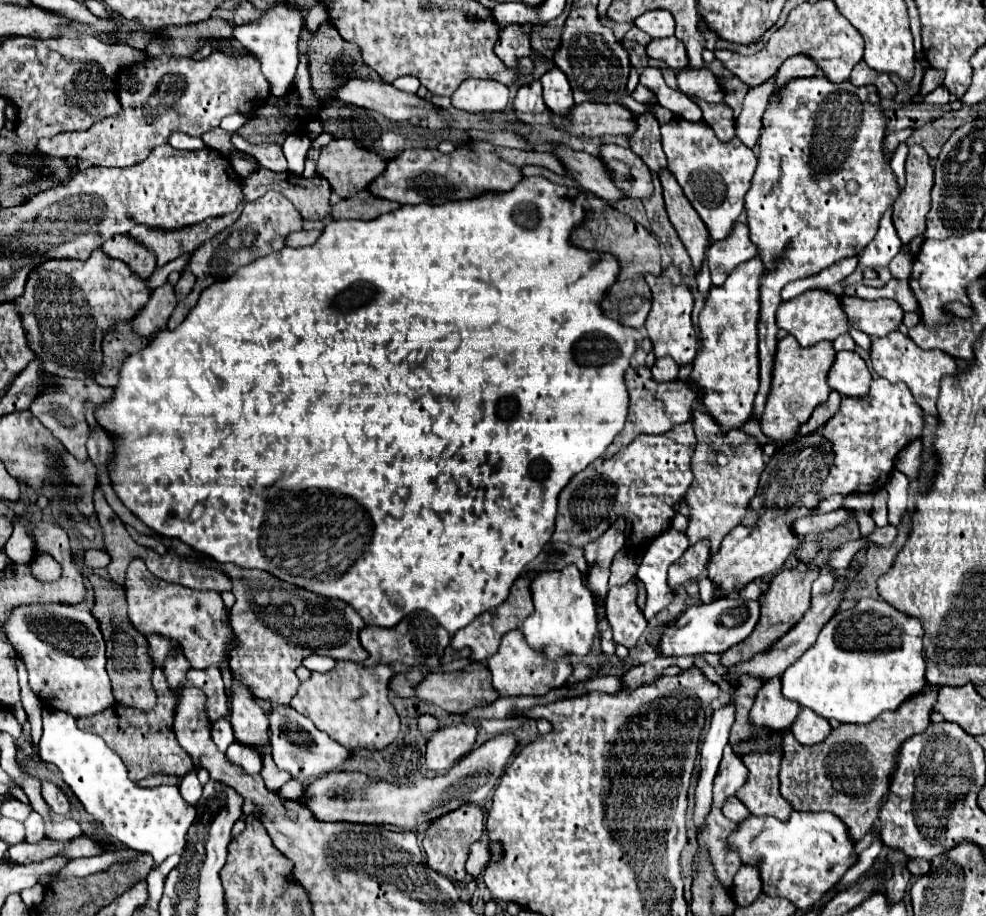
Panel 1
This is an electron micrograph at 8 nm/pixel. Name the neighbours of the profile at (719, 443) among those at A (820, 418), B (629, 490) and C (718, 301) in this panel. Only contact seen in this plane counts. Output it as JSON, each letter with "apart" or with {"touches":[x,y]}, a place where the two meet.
{"A":"apart","B":{"touches":[692,458]},"C":{"touches":[720,424]}}

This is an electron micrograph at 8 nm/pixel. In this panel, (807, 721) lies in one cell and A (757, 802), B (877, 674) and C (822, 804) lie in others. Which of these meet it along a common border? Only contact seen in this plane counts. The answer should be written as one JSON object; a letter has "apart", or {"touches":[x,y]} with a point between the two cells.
{"A":"apart","B":{"touches":[815,713]},"C":{"touches":[806,744]}}

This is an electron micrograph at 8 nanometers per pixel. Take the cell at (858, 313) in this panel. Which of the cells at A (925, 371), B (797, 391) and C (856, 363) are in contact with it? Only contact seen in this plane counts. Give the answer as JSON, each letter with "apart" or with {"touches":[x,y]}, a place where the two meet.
{"A":{"touches":[885,336]},"B":"apart","C":"apart"}

